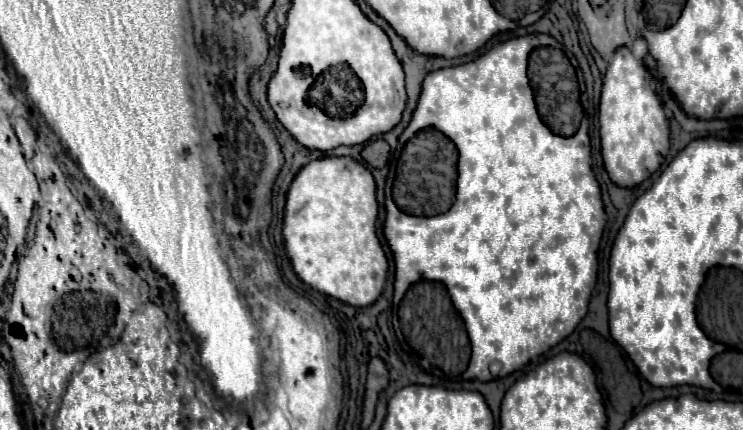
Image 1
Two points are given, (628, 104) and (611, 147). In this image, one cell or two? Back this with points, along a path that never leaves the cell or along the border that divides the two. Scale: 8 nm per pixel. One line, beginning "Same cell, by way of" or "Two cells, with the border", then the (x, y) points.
Same cell, by way of (618, 120)

